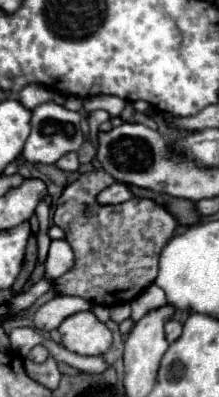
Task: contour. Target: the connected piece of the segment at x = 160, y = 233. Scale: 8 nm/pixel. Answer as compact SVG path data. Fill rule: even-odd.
M94 158L94 172L82 174L74 184L64 188L58 200L54 222L66 232L66 242L74 250L74 266L52 280L60 296L80 296L90 304L116 306L132 302L148 288L158 274L158 256L172 238L178 222L166 208L148 198L130 198L120 206L96 206L96 194L114 182Z

